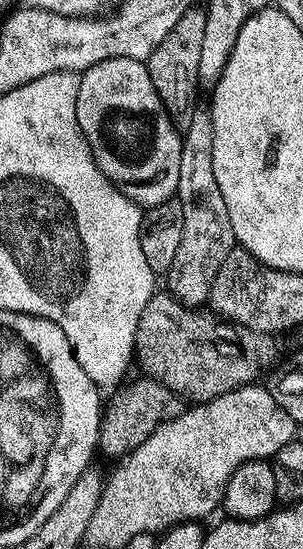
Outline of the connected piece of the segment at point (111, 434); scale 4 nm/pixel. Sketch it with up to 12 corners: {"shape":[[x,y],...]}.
{"shape":[[139,377],[106,408],[98,450],[137,449],[165,421],[183,396]]}

